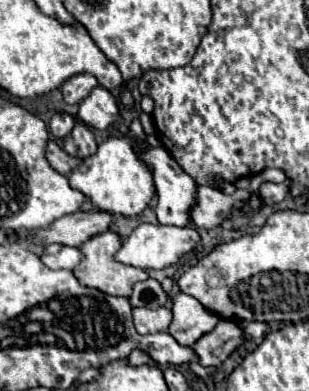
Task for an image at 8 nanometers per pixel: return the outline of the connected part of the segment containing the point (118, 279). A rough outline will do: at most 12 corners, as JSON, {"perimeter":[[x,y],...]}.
{"perimeter":[[103,232],[81,246],[73,270],[83,286],[129,298],[143,268],[117,262],[123,240]]}

